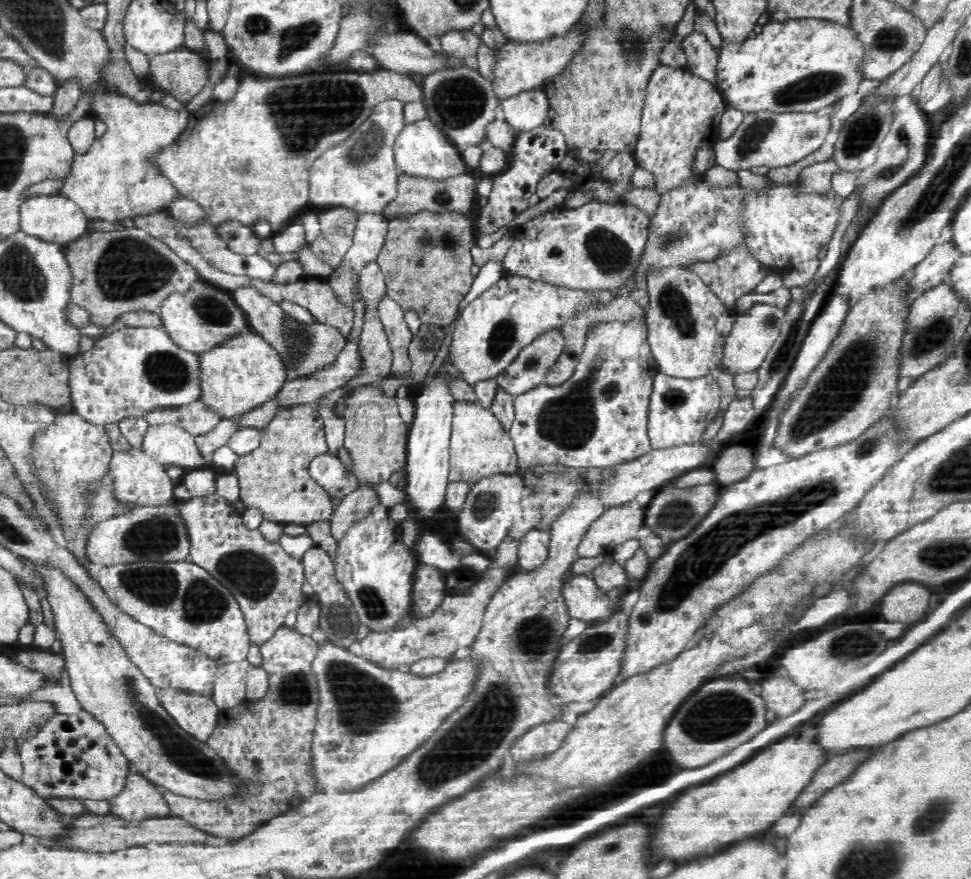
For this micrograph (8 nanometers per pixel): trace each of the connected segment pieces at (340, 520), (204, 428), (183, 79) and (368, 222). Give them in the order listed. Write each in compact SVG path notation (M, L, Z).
M361 484L361 488L358 488L344 501L341 501L336 508L333 508L329 518L332 537L339 541L345 532L348 532L349 527L361 517L368 516L372 508L380 504L381 500L374 491L374 485Z
M196 401L186 404L186 406L176 406L176 408L156 408L148 414L144 414L143 417L149 425L180 426L196 437L214 430L224 416L222 413L218 414L212 409L208 409L202 401Z
M188 48L152 55L149 64L154 66L156 84L166 94L171 94L182 104L189 106L192 99L208 85L210 68L204 55Z
M380 212L378 214L362 213L362 218L358 220L358 225L354 230L352 246L348 248L344 260L337 267L337 272L349 268L359 274L368 262L376 261L384 246L389 222Z

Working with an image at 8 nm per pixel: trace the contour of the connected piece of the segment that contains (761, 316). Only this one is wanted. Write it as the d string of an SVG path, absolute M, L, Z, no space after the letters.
M754 304L748 312L736 314L735 323L732 326L731 335L728 336L727 344L724 347L723 364L721 369L733 375L743 372L756 371L766 360L768 352L776 339L780 336L785 317L785 308L776 308L771 304Z

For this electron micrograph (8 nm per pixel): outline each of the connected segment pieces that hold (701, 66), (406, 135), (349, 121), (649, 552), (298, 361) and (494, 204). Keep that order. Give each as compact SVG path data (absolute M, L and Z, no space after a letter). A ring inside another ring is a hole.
M695 30L681 40L682 50L686 53L687 64L685 69L696 74L712 85L717 84L718 51L708 42L708 39Z
M428 118L406 124L403 131L396 137L393 151L399 175L407 174L408 176L421 176L430 180L446 180L446 178L458 176L458 174L471 172L461 157L460 150Z
M379 68L374 72L322 72L306 78L284 78L284 80L256 80L256 78L243 78L240 80L238 92L229 101L219 101L212 99L197 109L189 110L188 126L180 134L176 144L164 148L159 155L154 158L155 164L162 169L164 176L168 177L173 185L188 200L193 200L204 207L207 217L212 225L218 228L223 223L235 222L244 225L254 225L258 220L267 218L271 222L274 233L277 233L294 214L298 214L304 206L309 204L309 172L312 163L332 145L338 144L349 137L356 129L370 116L376 104L386 100L400 100L403 103L415 103L423 100L423 91L412 78L407 75L397 74L397 72Z
M693 468L685 472L678 480L673 480L676 488L663 487L657 490L646 508L643 524L648 526L653 533L645 539L640 539L640 547L634 556L624 564L626 574L631 578L644 579L653 560L660 557L666 547L674 541L680 540L691 533L704 520L704 517L714 508L718 498L718 488L714 484L704 484L704 468ZM700 484L700 486L696 486ZM692 486L692 488L688 488ZM684 488L684 490L680 490Z
M241 285L231 292L231 297L247 316L247 322L250 324L249 329L264 337L264 340L267 340L272 348L279 352L279 355L288 364L287 372L296 372L297 378L308 376L332 364L347 343L347 337L339 331L339 328L318 322L304 323L302 330L300 330L302 331L300 336L289 334L283 325L286 314L282 307L271 298L264 296L264 293L261 293L255 285Z
M547 124L528 132L520 132L516 137L512 150L508 152L507 166L498 175L492 177L493 186L488 203L477 209L476 220L474 220L477 234L492 234L506 224L510 224L522 210L527 209L530 196L536 194L538 182L550 172L557 171L558 164L568 152L564 133Z

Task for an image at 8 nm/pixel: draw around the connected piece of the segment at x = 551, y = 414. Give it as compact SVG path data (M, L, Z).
M644 318L596 323L589 328L576 370L570 379L559 387L538 384L536 388L514 397L515 420L509 436L515 443L519 476L529 466L541 464L601 470L640 459L653 450L647 432L648 404L651 403L652 384L659 368L652 356L647 336L647 321Z

